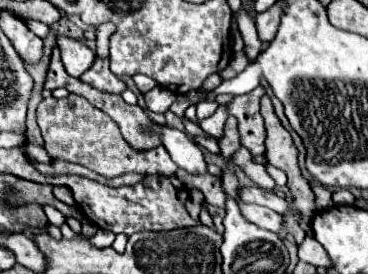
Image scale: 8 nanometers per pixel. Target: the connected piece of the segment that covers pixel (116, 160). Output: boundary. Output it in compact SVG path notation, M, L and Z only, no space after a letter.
M68 95L66 99L48 97L38 105L38 125L42 129L42 137L46 141L46 151L54 159L70 161L84 165L88 169L100 171L104 177L118 177L124 173L160 173L166 177L174 177L176 165L170 161L170 155L166 153L164 145L148 151L136 151L132 149L122 133L120 127L114 125L106 113L92 107L84 97L80 95Z

